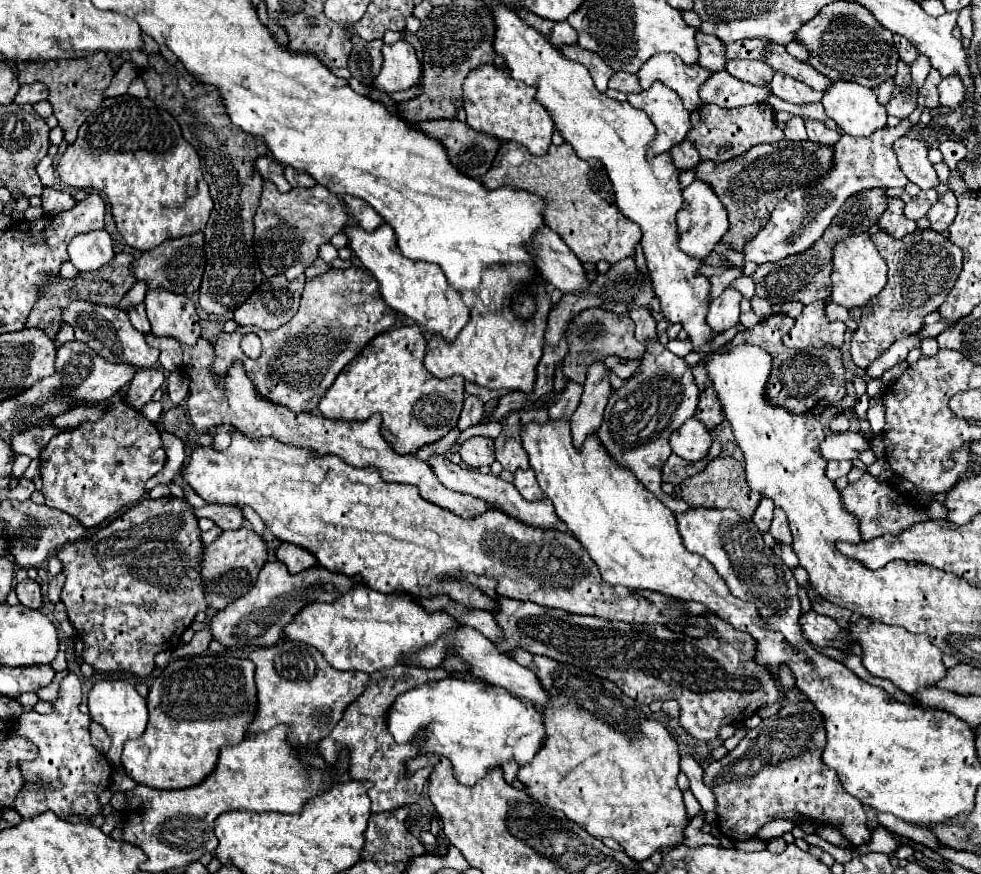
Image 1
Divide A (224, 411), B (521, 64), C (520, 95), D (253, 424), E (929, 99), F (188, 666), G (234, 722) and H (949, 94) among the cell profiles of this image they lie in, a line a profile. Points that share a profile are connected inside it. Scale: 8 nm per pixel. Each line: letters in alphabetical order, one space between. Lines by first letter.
A D
B
C
E
F G
H

